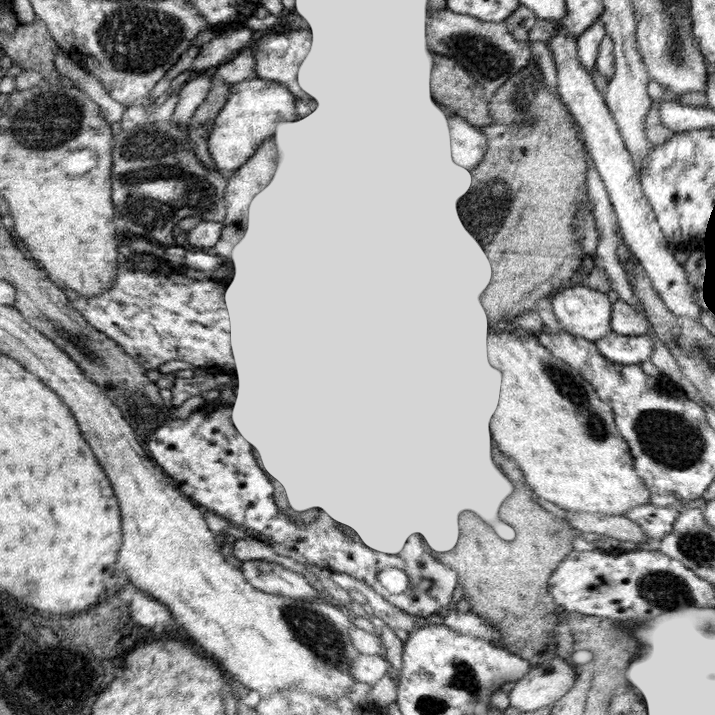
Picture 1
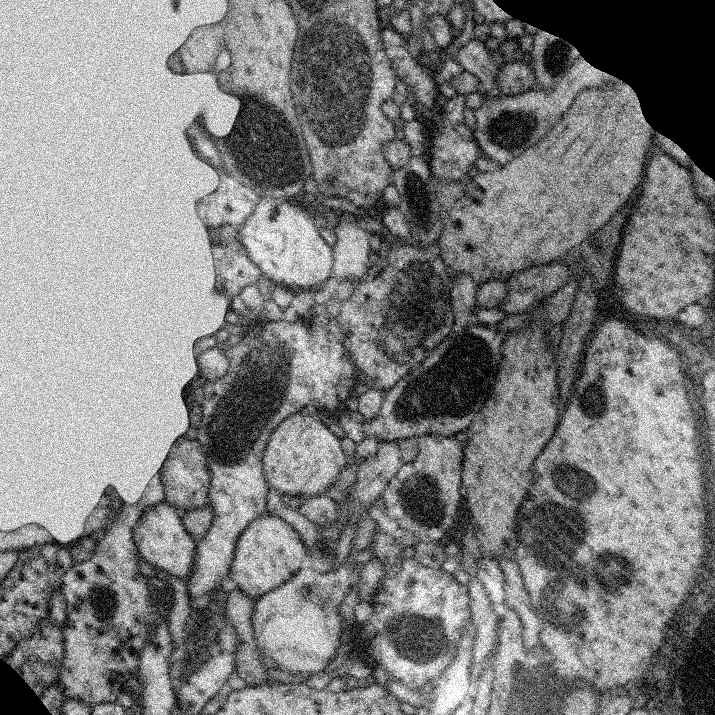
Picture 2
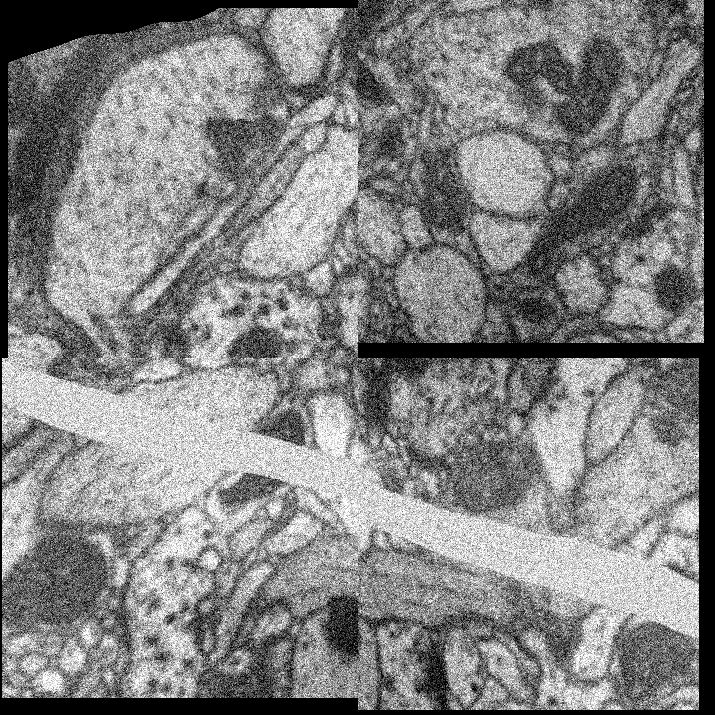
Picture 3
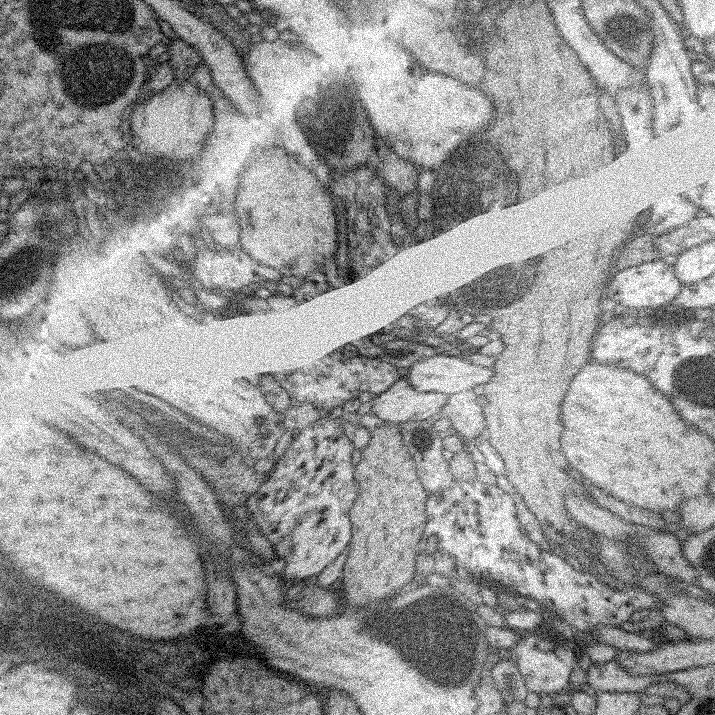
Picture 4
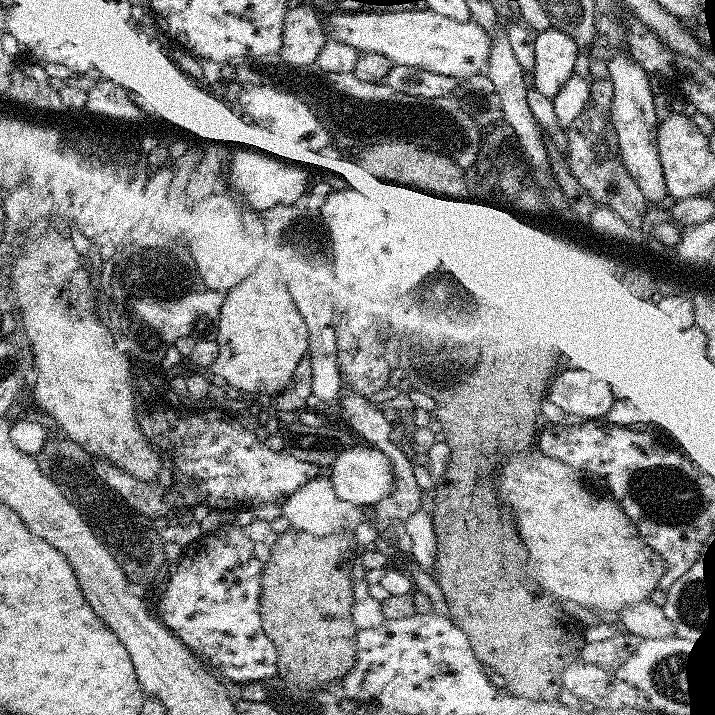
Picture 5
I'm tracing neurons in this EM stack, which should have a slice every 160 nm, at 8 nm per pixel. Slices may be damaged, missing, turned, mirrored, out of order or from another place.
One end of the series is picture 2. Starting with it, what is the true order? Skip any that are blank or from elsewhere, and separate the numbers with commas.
2, 3, 4, 5, 1

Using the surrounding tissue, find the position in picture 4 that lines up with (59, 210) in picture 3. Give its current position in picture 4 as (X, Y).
(93, 599)

